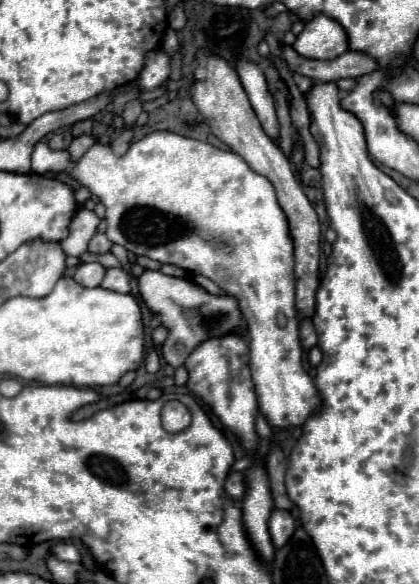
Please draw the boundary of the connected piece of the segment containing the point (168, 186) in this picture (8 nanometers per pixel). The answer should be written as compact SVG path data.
M155 131L131 143L123 157L113 157L111 149L93 145L79 163L69 163L67 151L53 151L39 141L33 149L33 173L69 173L105 205L107 237L135 255L145 255L159 263L171 263L217 283L227 295L239 299L249 335L249 369L255 383L257 401L271 427L299 427L321 409L319 389L301 367L299 319L295 309L293 243L287 217L275 199L269 179L257 175L233 151L221 151L203 141L195 141L171 131Z

